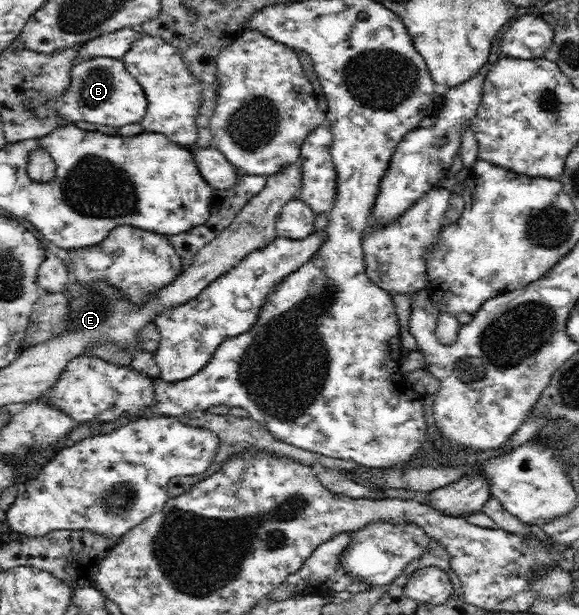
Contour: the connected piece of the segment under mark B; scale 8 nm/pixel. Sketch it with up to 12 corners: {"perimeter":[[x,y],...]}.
{"perimeter":[[122,59],[71,67],[67,91],[49,101],[67,123],[123,127],[147,98]]}

